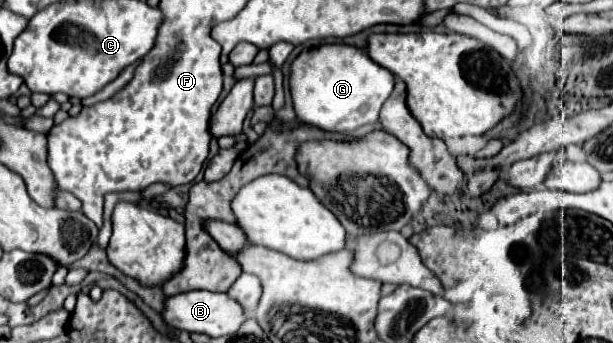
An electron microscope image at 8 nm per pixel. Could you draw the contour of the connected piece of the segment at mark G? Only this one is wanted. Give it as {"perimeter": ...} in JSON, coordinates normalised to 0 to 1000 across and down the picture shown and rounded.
{"perimeter":[[[529,125],[509,137],[502,149],[493,149],[473,190],[473,277],[486,353],[512,364],[529,382],[561,388],[577,382],[600,359],[613,359],[617,329],[626,294],[636,283],[639,259],[643,259],[643,219],[633,201],[610,184],[591,143],[564,125]]]}

